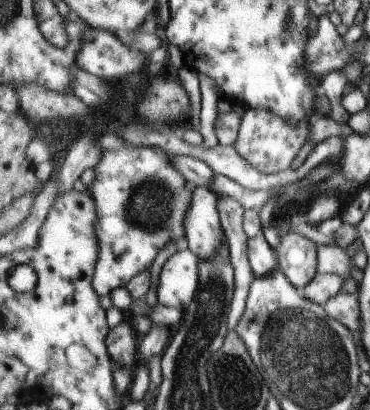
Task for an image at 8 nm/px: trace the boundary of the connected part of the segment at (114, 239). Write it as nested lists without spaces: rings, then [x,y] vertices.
[[[134,146],[133,149],[131,147],[123,147],[123,149],[119,149],[119,151],[107,151],[103,153],[103,157],[101,157],[101,161],[99,161],[99,165],[95,167],[94,173],[96,174],[96,178],[94,182],[89,185],[88,189],[93,195],[93,199],[96,200],[97,205],[97,215],[100,216],[97,226],[97,236],[100,237],[100,258],[97,262],[97,269],[95,277],[93,278],[93,285],[97,290],[99,295],[111,295],[115,289],[119,289],[119,287],[127,287],[128,283],[132,281],[136,275],[139,275],[141,271],[145,271],[147,267],[150,267],[151,263],[157,259],[157,255],[159,255],[159,251],[163,249],[163,247],[167,247],[171,241],[182,241],[178,243],[178,246],[184,244],[185,242],[185,218],[187,217],[187,213],[189,208],[192,206],[193,201],[193,192],[189,189],[189,183],[187,183],[187,179],[183,177],[183,173],[179,171],[179,169],[175,169],[175,165],[173,165],[173,161],[169,159],[169,153],[166,151],[161,151],[161,149],[157,149],[154,147],[137,147]]]

